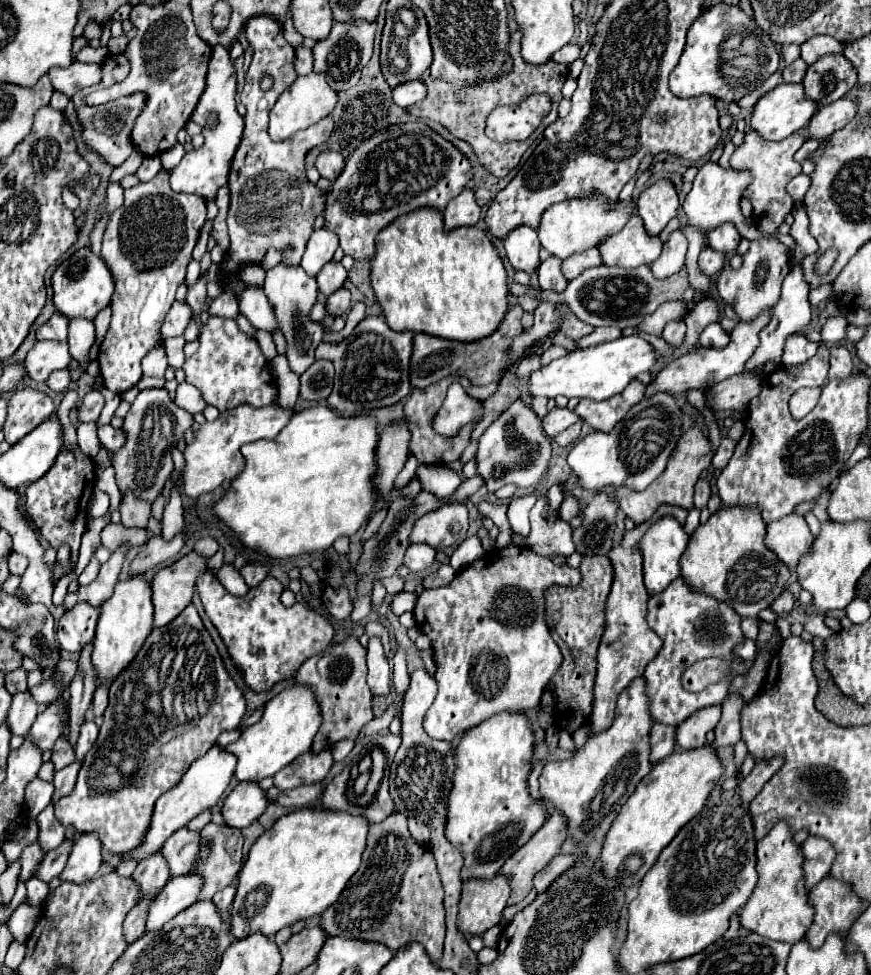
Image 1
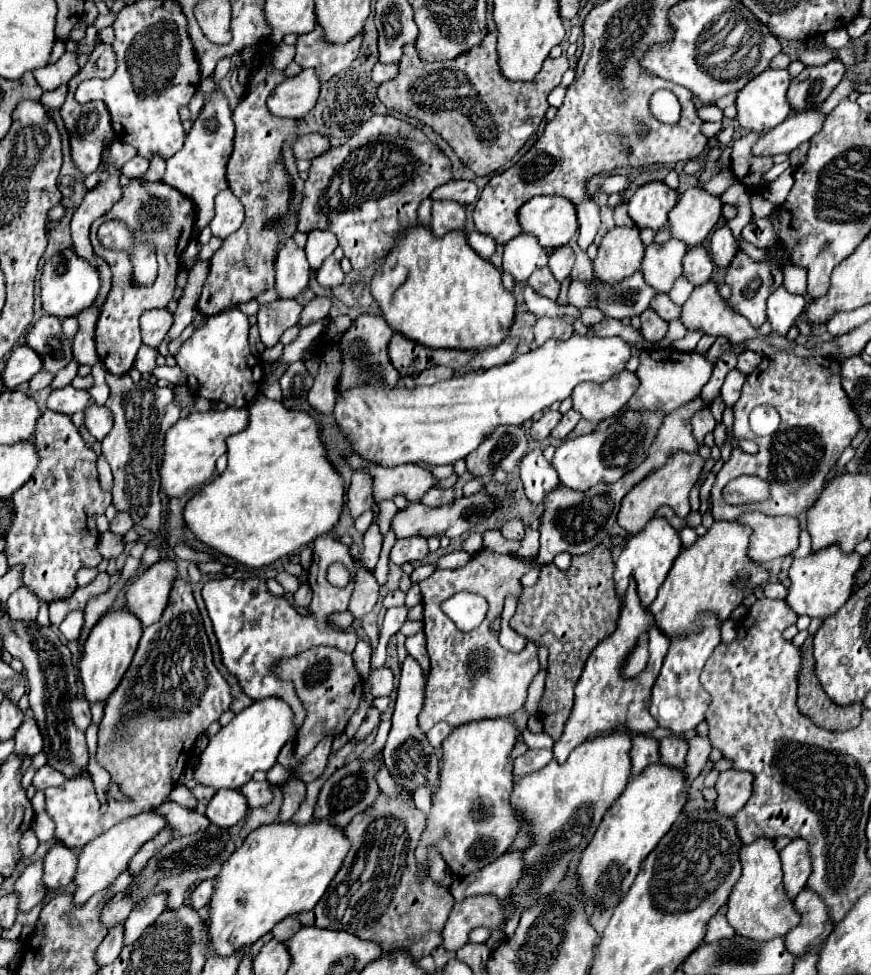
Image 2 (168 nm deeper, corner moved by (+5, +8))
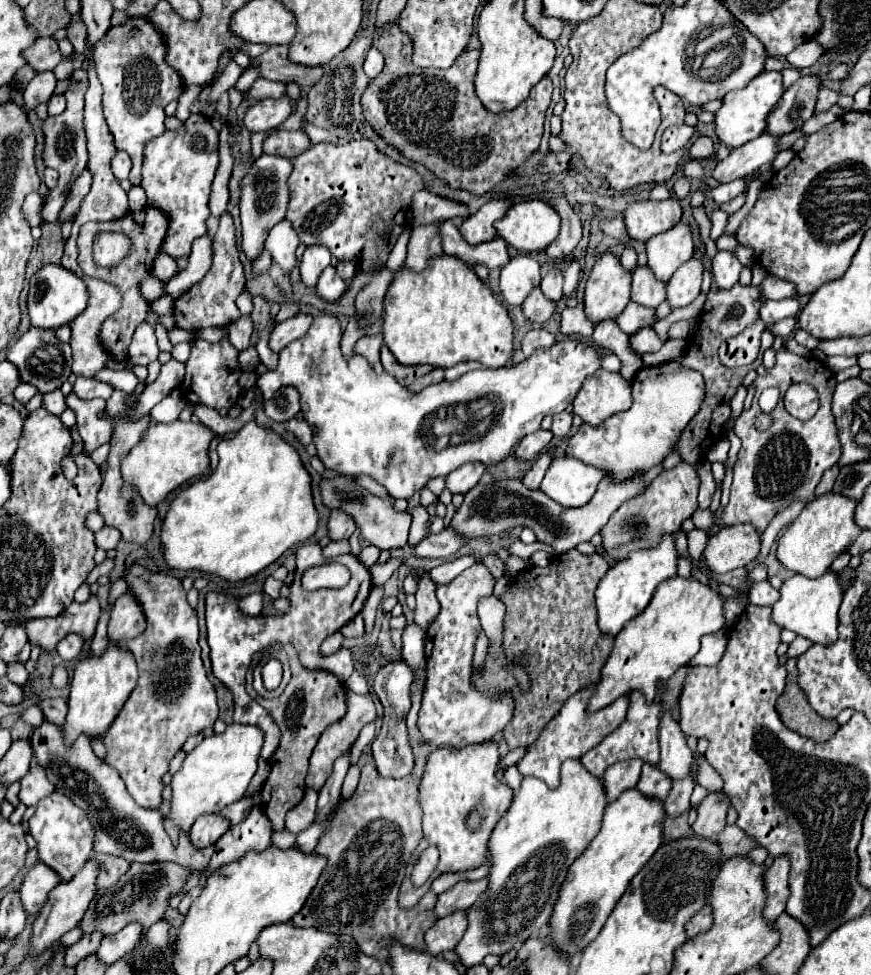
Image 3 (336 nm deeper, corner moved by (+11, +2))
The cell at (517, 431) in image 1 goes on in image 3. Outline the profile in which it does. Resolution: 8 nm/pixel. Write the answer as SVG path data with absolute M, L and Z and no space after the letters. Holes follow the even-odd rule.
M467 463L467 465L455 469L455 471L451 471L447 475L447 489L453 495L457 495L457 493L465 495L467 491L471 491L479 483L483 473L485 473L485 465L481 465L481 463Z

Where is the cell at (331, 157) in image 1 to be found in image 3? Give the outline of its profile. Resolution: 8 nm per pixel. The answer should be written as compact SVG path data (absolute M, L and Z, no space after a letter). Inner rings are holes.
M275 129L271 131L265 141L263 141L263 153L271 155L281 155L281 157L297 157L303 151L307 151L311 145L309 137L305 131L287 131L287 129Z

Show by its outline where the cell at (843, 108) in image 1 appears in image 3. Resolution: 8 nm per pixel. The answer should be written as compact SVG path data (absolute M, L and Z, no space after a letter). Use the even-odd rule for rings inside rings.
M761 133L755 141L731 149L729 157L717 163L711 177L717 183L731 183L761 169L763 165L769 165L777 157L777 141L779 139L769 133Z

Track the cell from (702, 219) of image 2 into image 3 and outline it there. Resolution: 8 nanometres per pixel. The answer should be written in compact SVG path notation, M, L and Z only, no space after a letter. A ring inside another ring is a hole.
M677 223L671 231L655 235L647 241L647 267L653 271L655 279L667 283L673 273L693 257L691 229Z

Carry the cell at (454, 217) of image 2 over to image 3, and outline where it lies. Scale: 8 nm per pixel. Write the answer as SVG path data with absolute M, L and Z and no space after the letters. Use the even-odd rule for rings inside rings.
M433 223L433 225L421 225L421 227L415 227L411 229L411 239L409 239L409 247L407 247L407 259L403 263L405 269L411 269L415 273L423 271L427 267L427 261L433 259L433 257L439 257L443 251L441 251L441 239L439 239L439 231L435 229L435 225L439 223Z

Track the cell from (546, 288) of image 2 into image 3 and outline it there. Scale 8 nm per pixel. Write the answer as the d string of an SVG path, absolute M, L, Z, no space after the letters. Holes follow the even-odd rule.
M535 287L531 291L531 295L523 301L523 315L527 321L533 321L533 323L545 323L551 319L553 311L555 311L555 303L549 301L539 287Z

